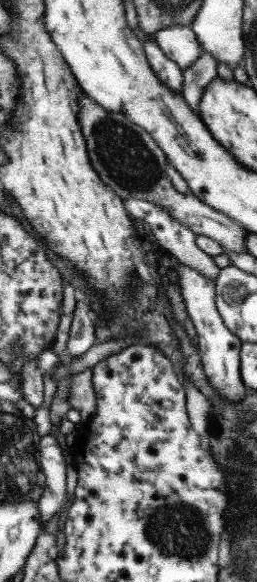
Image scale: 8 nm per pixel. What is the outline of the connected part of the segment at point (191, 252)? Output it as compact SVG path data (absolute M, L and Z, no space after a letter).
M127 199L123 200L124 210L127 217L131 220L138 219L145 222L155 237L155 241L163 250L166 250L171 256L176 258L179 263L187 264L190 268L195 268L197 272L214 280L219 272L219 267L214 264L212 257L202 253L195 244L195 233L189 230L185 225L176 221L161 205L150 203L149 201L142 201L141 199Z

